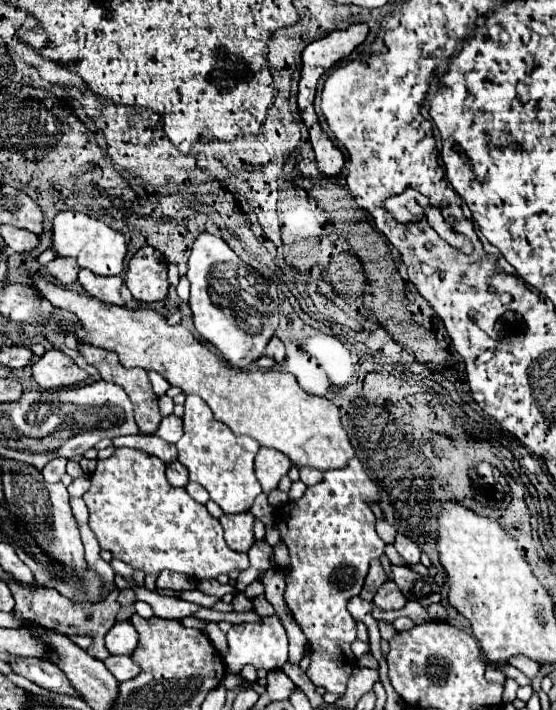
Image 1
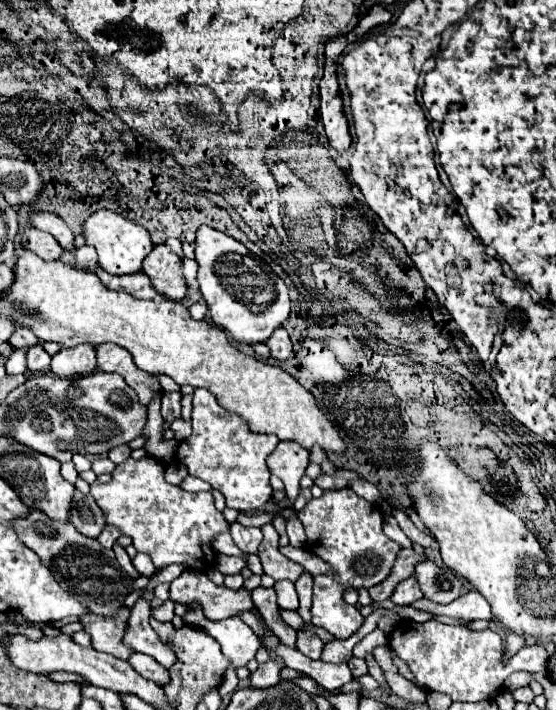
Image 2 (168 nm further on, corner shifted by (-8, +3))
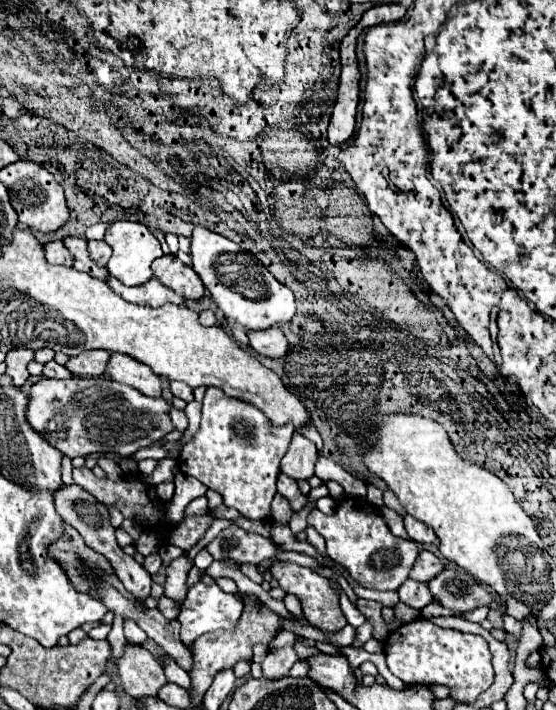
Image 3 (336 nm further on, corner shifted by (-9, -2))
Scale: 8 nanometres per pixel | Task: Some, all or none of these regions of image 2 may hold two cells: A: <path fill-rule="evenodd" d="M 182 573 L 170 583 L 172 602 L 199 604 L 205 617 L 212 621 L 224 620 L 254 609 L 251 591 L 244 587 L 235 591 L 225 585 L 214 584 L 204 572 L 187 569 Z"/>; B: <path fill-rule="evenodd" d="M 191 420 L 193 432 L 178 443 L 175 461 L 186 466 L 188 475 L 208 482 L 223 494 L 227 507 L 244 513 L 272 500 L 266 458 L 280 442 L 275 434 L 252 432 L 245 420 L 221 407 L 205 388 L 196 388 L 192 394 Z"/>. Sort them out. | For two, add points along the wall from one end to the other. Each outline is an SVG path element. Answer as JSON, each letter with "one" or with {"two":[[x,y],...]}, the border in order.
{"A":"one","B":"one"}

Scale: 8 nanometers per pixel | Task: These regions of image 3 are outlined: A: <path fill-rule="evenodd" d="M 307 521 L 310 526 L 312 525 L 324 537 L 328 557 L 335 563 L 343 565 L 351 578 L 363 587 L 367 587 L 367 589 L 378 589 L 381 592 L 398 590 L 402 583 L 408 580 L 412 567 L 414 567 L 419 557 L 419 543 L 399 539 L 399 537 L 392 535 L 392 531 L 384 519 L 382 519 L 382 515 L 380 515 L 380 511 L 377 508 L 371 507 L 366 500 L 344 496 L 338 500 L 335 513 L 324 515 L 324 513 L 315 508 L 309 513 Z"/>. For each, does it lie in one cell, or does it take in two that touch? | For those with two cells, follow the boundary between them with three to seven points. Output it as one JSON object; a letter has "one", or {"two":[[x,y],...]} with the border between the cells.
{"A":"one"}

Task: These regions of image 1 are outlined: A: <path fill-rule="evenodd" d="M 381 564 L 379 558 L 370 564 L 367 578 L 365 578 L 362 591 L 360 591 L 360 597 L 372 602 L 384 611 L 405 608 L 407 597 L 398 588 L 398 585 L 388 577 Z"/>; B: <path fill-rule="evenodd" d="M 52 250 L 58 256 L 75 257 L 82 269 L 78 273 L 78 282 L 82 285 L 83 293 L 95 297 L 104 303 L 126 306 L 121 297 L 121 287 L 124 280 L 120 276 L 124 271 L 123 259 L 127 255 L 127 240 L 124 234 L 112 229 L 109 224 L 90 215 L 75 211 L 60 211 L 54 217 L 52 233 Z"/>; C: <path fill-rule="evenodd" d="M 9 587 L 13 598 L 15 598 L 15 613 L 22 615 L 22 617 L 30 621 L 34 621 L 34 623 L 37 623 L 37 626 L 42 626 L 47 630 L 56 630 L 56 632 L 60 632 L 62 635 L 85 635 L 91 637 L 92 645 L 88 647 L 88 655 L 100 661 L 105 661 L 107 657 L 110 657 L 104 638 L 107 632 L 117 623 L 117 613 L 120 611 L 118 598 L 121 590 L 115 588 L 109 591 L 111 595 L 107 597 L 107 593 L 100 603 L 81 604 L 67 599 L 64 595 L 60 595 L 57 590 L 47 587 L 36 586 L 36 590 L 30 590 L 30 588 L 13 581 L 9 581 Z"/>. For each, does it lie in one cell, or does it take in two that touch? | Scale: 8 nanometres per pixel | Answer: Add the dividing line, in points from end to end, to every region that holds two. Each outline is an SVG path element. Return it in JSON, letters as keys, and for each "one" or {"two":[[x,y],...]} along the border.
{"A":{"two":[[389,577],[376,590],[372,601]]},"B":{"two":[[82,268],[88,268],[99,275],[119,276]]},"C":"one"}

